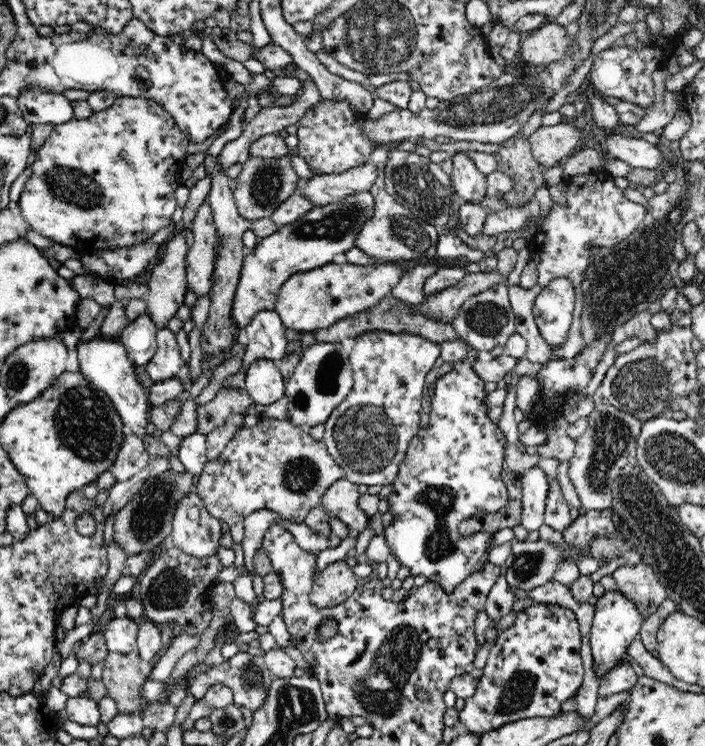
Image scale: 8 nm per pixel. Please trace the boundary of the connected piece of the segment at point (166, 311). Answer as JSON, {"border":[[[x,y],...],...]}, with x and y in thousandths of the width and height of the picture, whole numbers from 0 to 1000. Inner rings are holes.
{"border":[[[252,310],[237,322],[233,340],[230,340],[230,345],[217,357],[213,375],[209,378],[211,391],[210,397],[206,398],[209,405],[207,420],[221,433],[224,444],[235,440],[238,429],[248,424],[252,413],[261,409],[264,387],[268,385],[262,361],[264,340],[268,338],[268,332],[261,315],[261,311]]]}

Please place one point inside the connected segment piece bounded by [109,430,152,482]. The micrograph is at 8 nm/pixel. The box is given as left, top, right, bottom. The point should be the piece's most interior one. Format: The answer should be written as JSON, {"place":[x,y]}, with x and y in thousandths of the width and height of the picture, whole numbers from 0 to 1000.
{"place":[189,613]}

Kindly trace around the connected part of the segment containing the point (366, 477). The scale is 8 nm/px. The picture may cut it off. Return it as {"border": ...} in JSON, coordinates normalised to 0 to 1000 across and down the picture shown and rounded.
{"border":[[[522,444],[515,445],[511,450],[505,452],[505,460],[502,461],[498,472],[495,473],[495,484],[498,492],[501,493],[501,519],[494,527],[494,531],[477,544],[471,551],[471,555],[461,563],[461,580],[458,584],[458,591],[464,598],[465,607],[472,611],[474,618],[485,627],[491,643],[502,646],[505,650],[519,650],[521,653],[539,650],[540,653],[556,650],[563,641],[567,625],[573,618],[576,606],[582,591],[593,582],[596,576],[596,552],[597,552],[597,539],[599,531],[601,531],[601,505],[614,491],[623,489],[624,484],[624,471],[626,462],[611,456],[607,456],[596,449],[584,448],[582,445],[569,445],[559,448],[550,444]]]}

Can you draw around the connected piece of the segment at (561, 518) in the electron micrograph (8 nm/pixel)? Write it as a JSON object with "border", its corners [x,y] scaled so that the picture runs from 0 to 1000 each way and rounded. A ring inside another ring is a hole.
{"border":[[[774,623],[777,635],[777,670],[773,681],[773,702],[800,716],[803,708],[814,702],[814,697],[821,692],[821,684],[806,678],[803,670],[797,666],[796,654],[791,650],[789,633],[784,623]]]}

